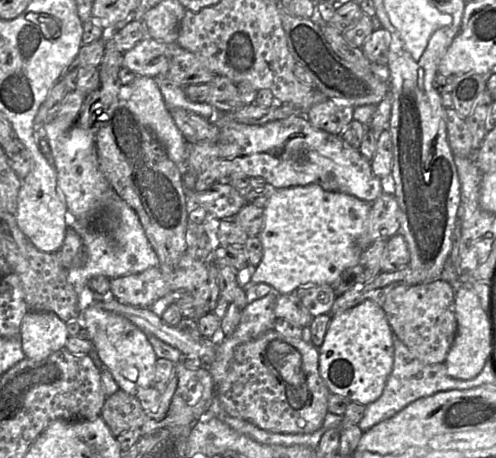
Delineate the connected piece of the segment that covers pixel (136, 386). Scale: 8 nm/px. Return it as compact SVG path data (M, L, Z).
M98 303L85 306L81 320L104 367L111 372L122 390L135 396L139 390L151 387L158 357L147 335L140 328L126 317L106 310Z

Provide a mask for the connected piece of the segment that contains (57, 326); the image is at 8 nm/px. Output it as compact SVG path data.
M31 311L21 326L22 349L27 358L41 360L65 347L67 323L53 312Z

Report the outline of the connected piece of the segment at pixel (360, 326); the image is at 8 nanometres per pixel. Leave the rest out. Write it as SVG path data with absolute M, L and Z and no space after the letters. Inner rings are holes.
M372 300L331 316L319 347L319 372L330 393L367 406L383 393L394 362L394 334L382 307Z

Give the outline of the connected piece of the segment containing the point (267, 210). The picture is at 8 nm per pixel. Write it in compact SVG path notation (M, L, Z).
M308 184L305 186L292 186L286 188L276 188L271 191L266 205L264 206L264 223L260 233L257 235L262 243L263 256L256 267L252 267L252 276L249 285L266 283L272 287L277 294L289 294L296 291L301 286L312 284L334 283L340 274L347 268L355 265L364 250L358 246L358 238L365 233L365 223L367 222L370 203L366 203L354 196L345 193L331 192L323 189L318 184Z

